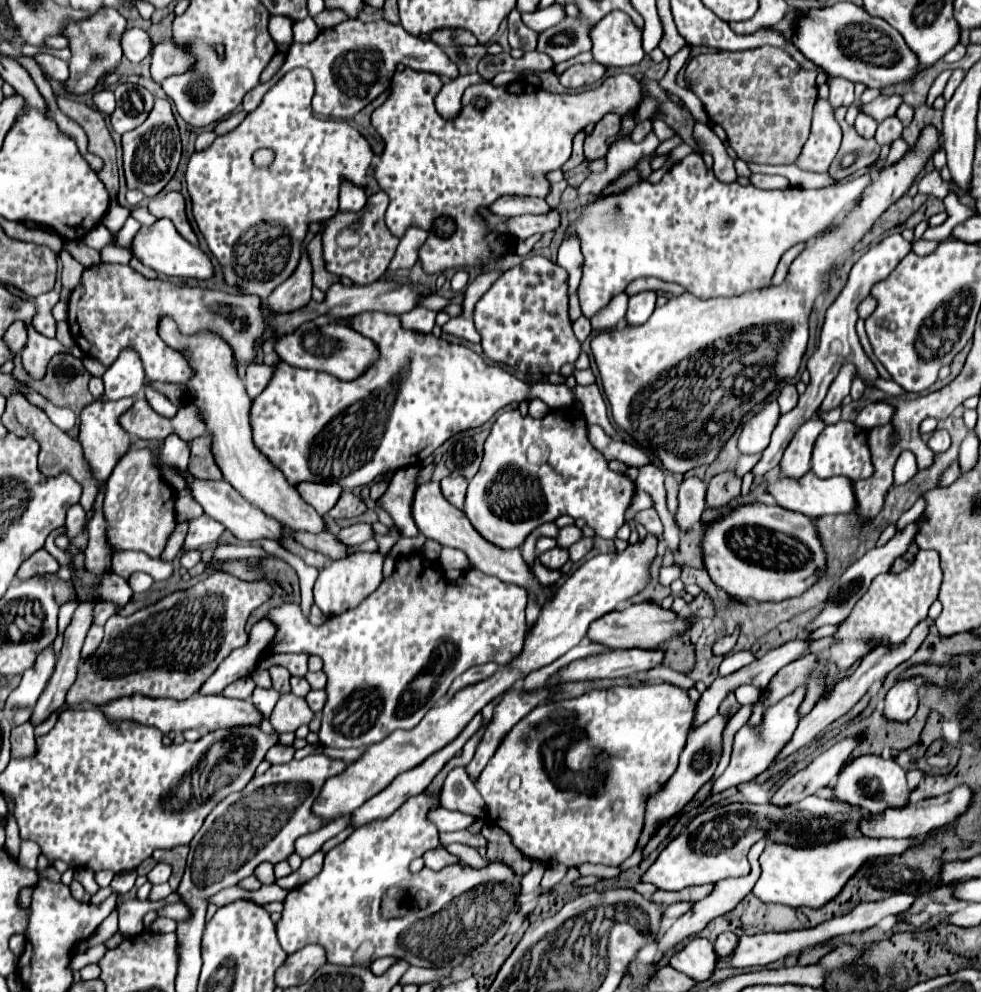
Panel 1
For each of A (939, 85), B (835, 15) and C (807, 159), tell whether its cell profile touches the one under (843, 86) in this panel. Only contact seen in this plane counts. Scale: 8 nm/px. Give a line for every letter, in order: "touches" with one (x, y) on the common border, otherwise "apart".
A: apart
B: touches (841, 77)
C: touches (830, 103)

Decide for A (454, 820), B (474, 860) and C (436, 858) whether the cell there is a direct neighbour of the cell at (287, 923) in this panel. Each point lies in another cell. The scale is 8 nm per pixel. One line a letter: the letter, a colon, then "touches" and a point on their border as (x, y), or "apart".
A: touches (429, 820)
B: touches (474, 866)
C: touches (441, 868)

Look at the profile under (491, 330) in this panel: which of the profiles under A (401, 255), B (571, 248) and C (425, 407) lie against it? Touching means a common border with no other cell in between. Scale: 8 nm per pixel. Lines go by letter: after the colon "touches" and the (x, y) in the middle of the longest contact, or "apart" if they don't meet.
A: apart
B: touches (567, 275)
C: touches (490, 362)

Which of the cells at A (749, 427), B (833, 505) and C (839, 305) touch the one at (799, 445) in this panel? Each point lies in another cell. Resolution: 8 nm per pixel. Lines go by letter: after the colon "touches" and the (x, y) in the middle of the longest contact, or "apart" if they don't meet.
A: apart
B: touches (794, 478)
C: touches (793, 437)

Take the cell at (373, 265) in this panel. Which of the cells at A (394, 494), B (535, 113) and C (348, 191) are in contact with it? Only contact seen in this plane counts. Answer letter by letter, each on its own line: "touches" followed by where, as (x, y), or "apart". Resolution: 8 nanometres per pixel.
A: apart
B: touches (384, 216)
C: touches (354, 211)

